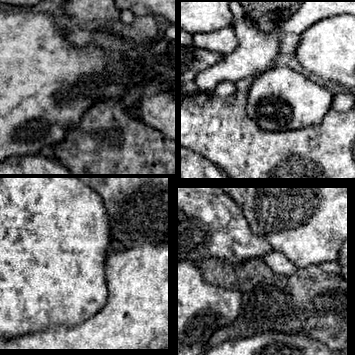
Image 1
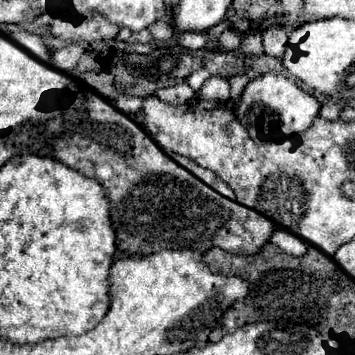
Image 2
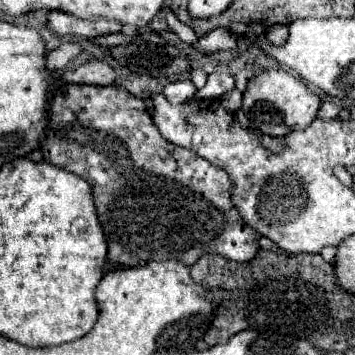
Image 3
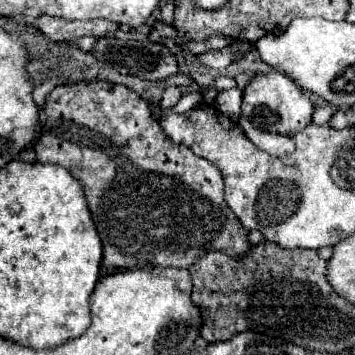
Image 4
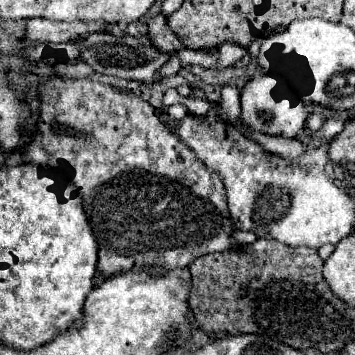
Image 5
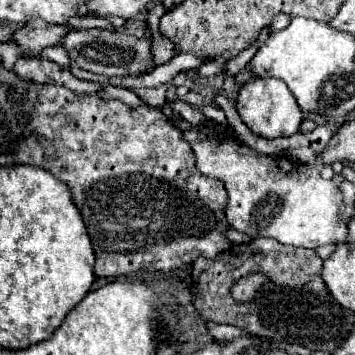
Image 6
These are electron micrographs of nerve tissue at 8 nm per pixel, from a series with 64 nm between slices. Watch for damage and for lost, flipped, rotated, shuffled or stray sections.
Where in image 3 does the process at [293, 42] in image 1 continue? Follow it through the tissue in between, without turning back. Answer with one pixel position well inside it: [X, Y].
[279, 34]

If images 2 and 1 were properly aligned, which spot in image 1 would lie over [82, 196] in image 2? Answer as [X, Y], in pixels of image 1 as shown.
[69, 193]

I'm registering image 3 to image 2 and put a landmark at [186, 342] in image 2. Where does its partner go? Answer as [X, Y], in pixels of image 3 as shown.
[182, 348]

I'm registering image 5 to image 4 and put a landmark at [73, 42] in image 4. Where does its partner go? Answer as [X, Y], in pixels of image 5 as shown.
[73, 42]

